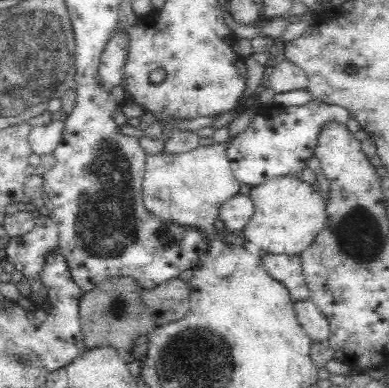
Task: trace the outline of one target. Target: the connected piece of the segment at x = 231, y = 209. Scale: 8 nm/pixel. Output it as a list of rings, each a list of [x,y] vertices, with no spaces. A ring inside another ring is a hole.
[[[238,193],[221,205],[220,226],[230,232],[241,233],[249,224],[253,213],[254,204],[251,196]]]

